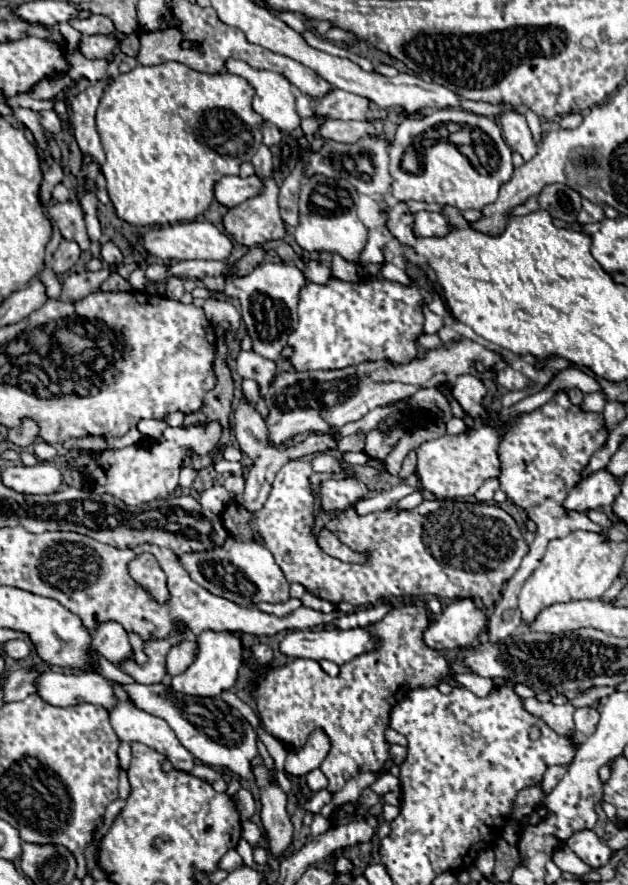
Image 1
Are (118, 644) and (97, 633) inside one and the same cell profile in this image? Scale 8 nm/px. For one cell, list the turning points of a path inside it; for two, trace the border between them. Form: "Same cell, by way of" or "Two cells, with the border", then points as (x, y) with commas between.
Same cell, by way of (111, 633)

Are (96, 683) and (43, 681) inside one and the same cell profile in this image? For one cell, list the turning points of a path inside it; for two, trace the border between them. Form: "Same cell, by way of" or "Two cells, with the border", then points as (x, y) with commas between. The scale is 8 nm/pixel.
Same cell, by way of (69, 692)

